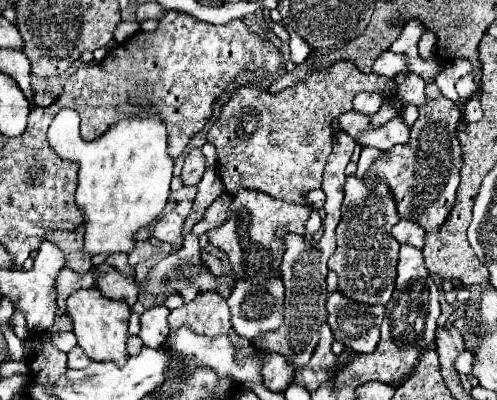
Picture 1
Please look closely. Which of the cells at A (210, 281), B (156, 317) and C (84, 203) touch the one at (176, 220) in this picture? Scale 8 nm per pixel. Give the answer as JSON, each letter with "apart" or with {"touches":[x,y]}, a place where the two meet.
{"A":{"touches":[182,245]},"B":"apart","C":{"touches":[157,218]}}

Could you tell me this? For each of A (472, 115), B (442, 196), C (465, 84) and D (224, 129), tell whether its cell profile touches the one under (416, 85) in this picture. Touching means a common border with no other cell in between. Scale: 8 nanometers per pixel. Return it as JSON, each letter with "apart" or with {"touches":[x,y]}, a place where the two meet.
{"A":"apart","B":{"touches":[425,96]},"C":"apart","D":{"touches":[396,85]}}

